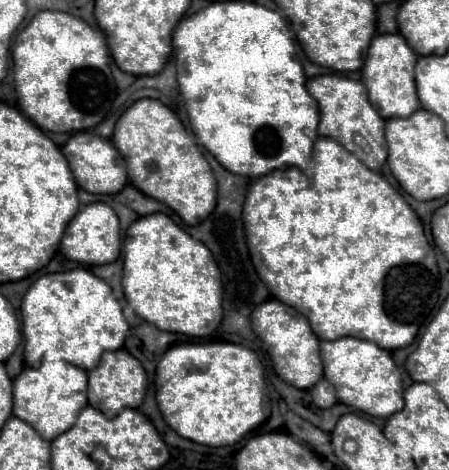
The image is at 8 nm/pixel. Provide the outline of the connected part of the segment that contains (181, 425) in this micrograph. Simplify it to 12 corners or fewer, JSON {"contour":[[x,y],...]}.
{"contour":[[179,343],[157,363],[173,431],[239,443],[271,414],[259,357]]}

